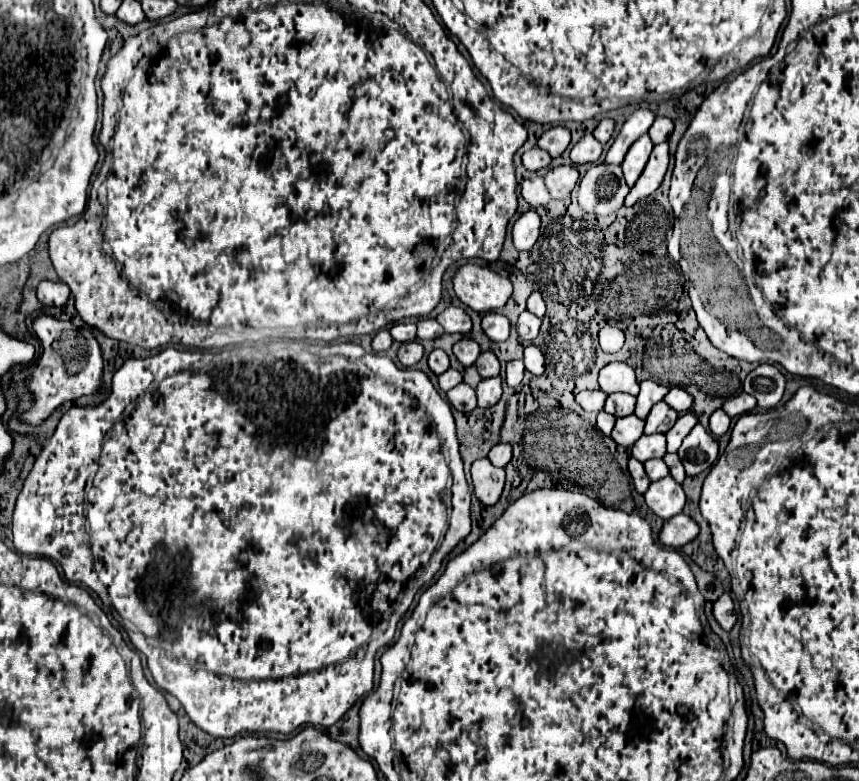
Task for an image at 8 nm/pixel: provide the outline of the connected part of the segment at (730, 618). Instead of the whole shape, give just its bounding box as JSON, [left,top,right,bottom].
[713,594,737,632]

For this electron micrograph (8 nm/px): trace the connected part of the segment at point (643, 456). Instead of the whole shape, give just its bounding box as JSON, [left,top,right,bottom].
[633,434,665,462]

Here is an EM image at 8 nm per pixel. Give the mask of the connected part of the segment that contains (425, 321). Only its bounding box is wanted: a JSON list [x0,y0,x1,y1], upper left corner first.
[417,318,443,340]

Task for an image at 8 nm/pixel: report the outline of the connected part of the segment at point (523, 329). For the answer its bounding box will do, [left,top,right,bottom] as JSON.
[517,312,541,340]

